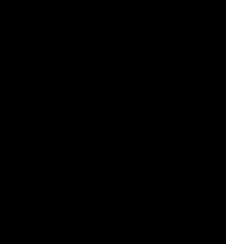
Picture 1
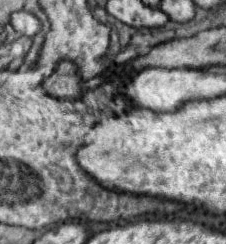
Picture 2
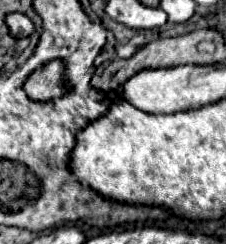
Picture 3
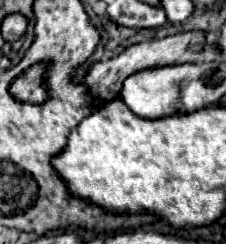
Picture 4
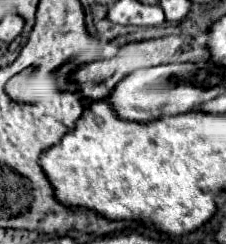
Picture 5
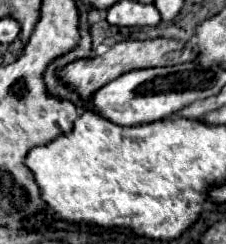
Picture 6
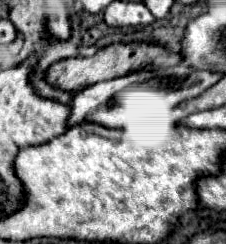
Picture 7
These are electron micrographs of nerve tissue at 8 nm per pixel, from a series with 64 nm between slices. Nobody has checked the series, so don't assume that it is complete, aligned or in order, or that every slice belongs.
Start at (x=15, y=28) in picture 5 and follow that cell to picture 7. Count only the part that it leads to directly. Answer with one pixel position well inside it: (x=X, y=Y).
(x=3, y=32)

